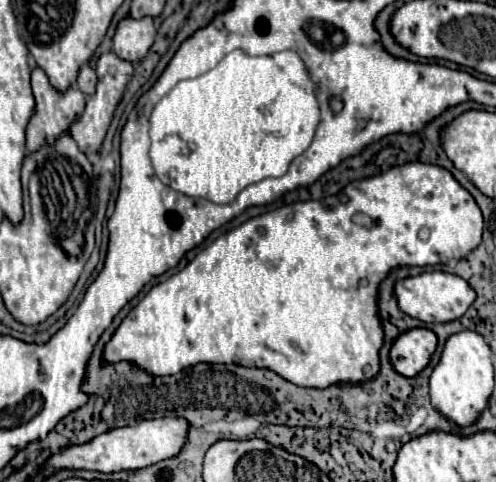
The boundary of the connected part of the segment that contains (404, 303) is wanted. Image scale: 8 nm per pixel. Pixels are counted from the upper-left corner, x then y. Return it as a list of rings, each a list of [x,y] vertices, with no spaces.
[[[429,271],[421,273],[417,277],[407,277],[397,281],[395,285],[399,309],[423,323],[449,323],[465,315],[465,311],[475,301],[477,293],[471,289],[471,285],[457,275],[445,273],[445,271]]]

